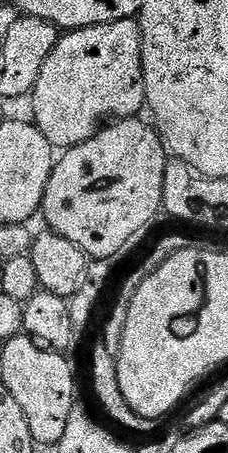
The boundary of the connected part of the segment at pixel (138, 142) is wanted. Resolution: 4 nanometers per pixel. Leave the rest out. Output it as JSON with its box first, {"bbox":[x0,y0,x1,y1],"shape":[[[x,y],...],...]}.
{"bbox":[40,120,167,260],"shape":[[[117,120],[112,124],[106,125],[104,128],[98,129],[96,134],[91,136],[91,140],[87,140],[78,146],[68,147],[64,151],[65,154],[56,159],[53,164],[53,171],[47,180],[47,188],[45,195],[41,201],[40,213],[45,214],[45,222],[52,233],[63,236],[63,240],[71,240],[71,244],[79,247],[85,255],[93,260],[113,260],[113,257],[132,240],[136,234],[141,234],[153,221],[160,215],[163,210],[163,176],[165,175],[165,163],[167,161],[167,151],[165,145],[161,142],[161,136],[156,129],[148,121],[137,122],[141,120]]]}

